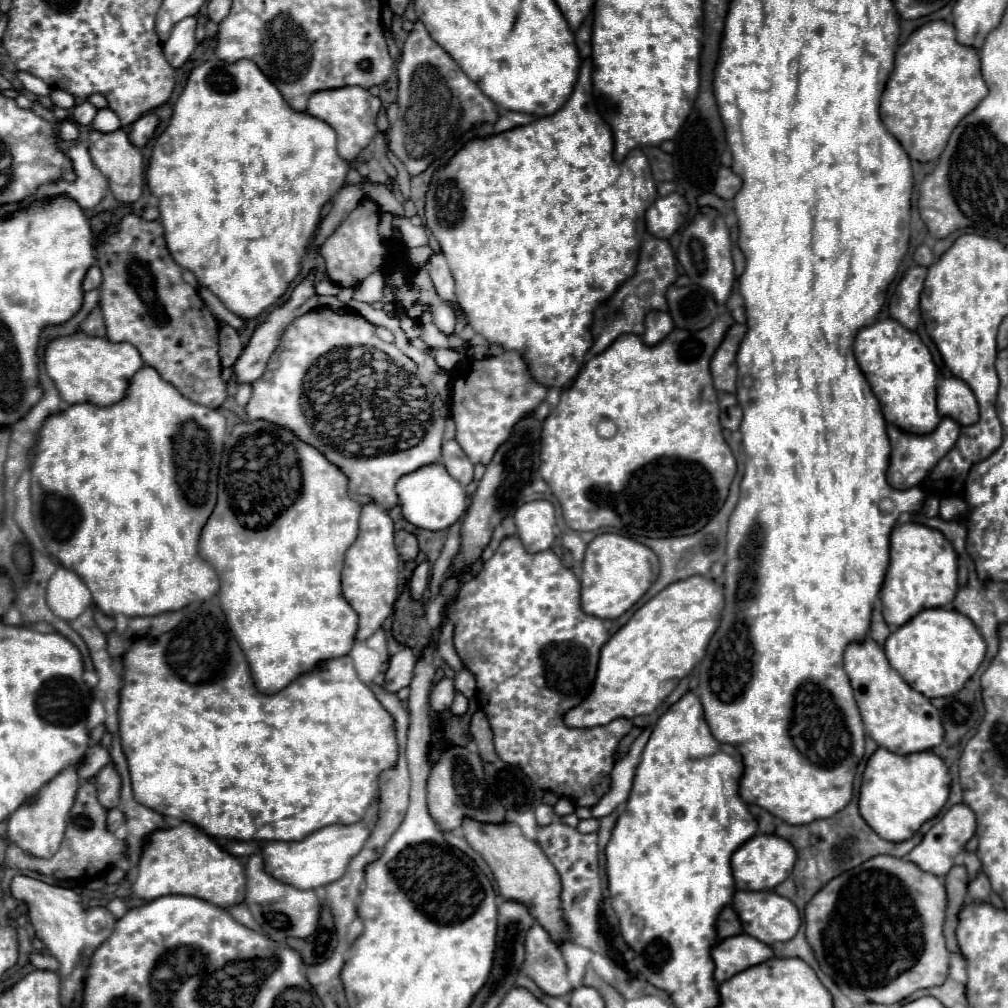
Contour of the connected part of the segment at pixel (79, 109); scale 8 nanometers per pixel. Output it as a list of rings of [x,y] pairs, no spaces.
[[[85,102],[85,104],[79,104],[73,108],[73,120],[81,126],[89,126],[91,120],[95,118],[95,114],[97,114],[97,108],[91,102]]]

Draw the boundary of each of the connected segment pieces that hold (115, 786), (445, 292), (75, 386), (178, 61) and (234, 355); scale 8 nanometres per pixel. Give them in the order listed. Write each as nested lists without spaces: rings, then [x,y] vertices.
[[[109,762],[105,768],[101,768],[101,772],[95,778],[95,786],[97,786],[97,798],[99,802],[111,810],[119,806],[119,792],[121,792],[121,776],[115,770],[115,764]]]
[[[433,254],[429,258],[429,272],[431,272],[431,280],[437,288],[437,294],[445,302],[457,302],[455,300],[455,282],[453,282],[451,270],[449,270],[447,260],[445,260],[443,254]]]
[[[83,332],[51,340],[45,350],[45,370],[57,384],[67,406],[93,402],[95,406],[111,406],[125,398],[133,374],[145,366],[139,350],[133,344],[113,344],[107,338],[91,338]]]
[[[189,16],[185,20],[181,20],[169,40],[163,44],[163,52],[165,52],[165,58],[169,60],[169,64],[173,68],[179,68],[195,50],[197,42],[195,42],[195,26],[197,26],[197,18],[195,16]]]
[[[221,324],[219,328],[219,358],[221,358],[221,366],[233,366],[235,360],[239,358],[243,344],[241,338],[237,334],[237,330],[233,330],[227,324]]]

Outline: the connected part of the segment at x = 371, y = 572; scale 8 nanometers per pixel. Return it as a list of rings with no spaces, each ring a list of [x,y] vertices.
[[[375,502],[363,504],[359,536],[353,546],[345,552],[343,566],[343,596],[359,614],[357,640],[367,640],[375,630],[379,630],[385,618],[391,614],[397,598],[397,574],[399,574],[399,554],[393,542],[393,520],[387,510]]]

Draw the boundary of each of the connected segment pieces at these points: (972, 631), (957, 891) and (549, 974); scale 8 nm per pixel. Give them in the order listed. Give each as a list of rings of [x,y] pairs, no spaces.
[[[929,608],[921,610],[887,638],[885,654],[889,664],[911,688],[927,698],[941,698],[957,694],[977,672],[985,658],[985,640],[973,622],[963,614],[957,614],[957,610]]]
[[[953,866],[951,872],[945,876],[947,898],[949,898],[947,920],[945,920],[945,938],[947,938],[947,948],[951,952],[959,952],[955,928],[957,928],[957,916],[967,902],[967,884],[969,884],[969,876],[967,876],[965,866]]]
[[[533,924],[525,936],[523,974],[527,974],[547,996],[563,998],[573,990],[567,980],[567,966],[561,948],[539,924]]]

